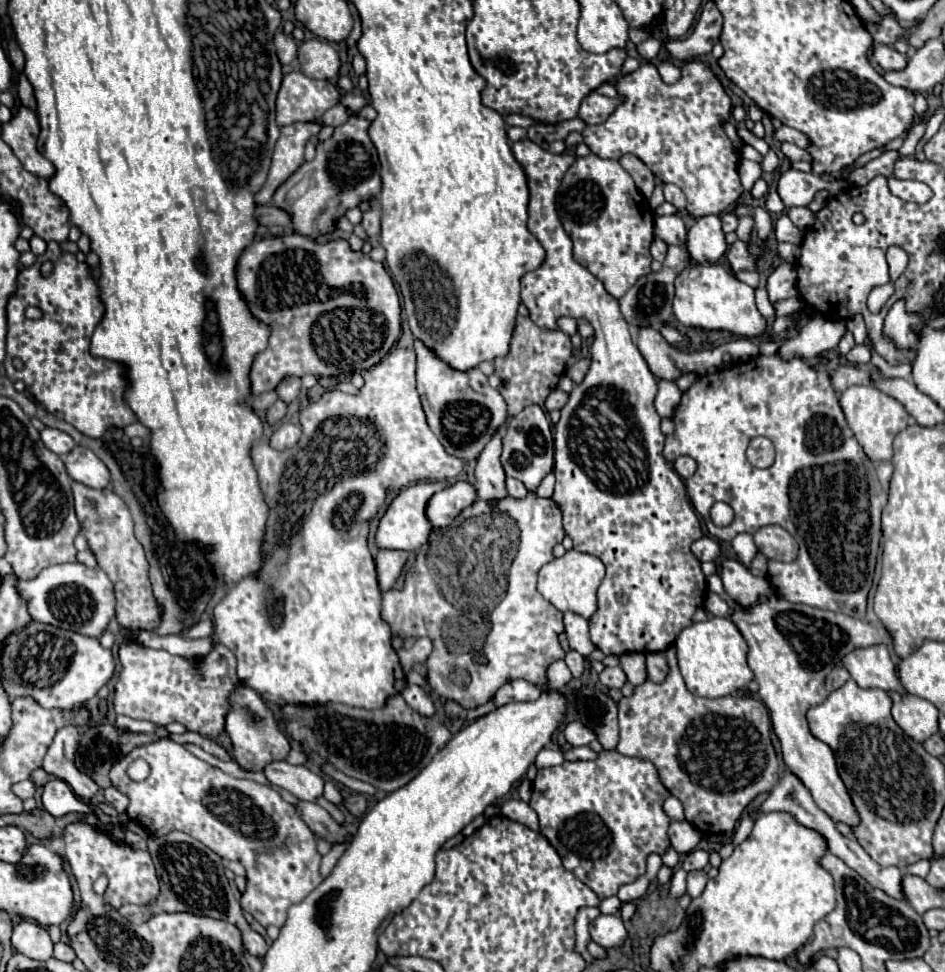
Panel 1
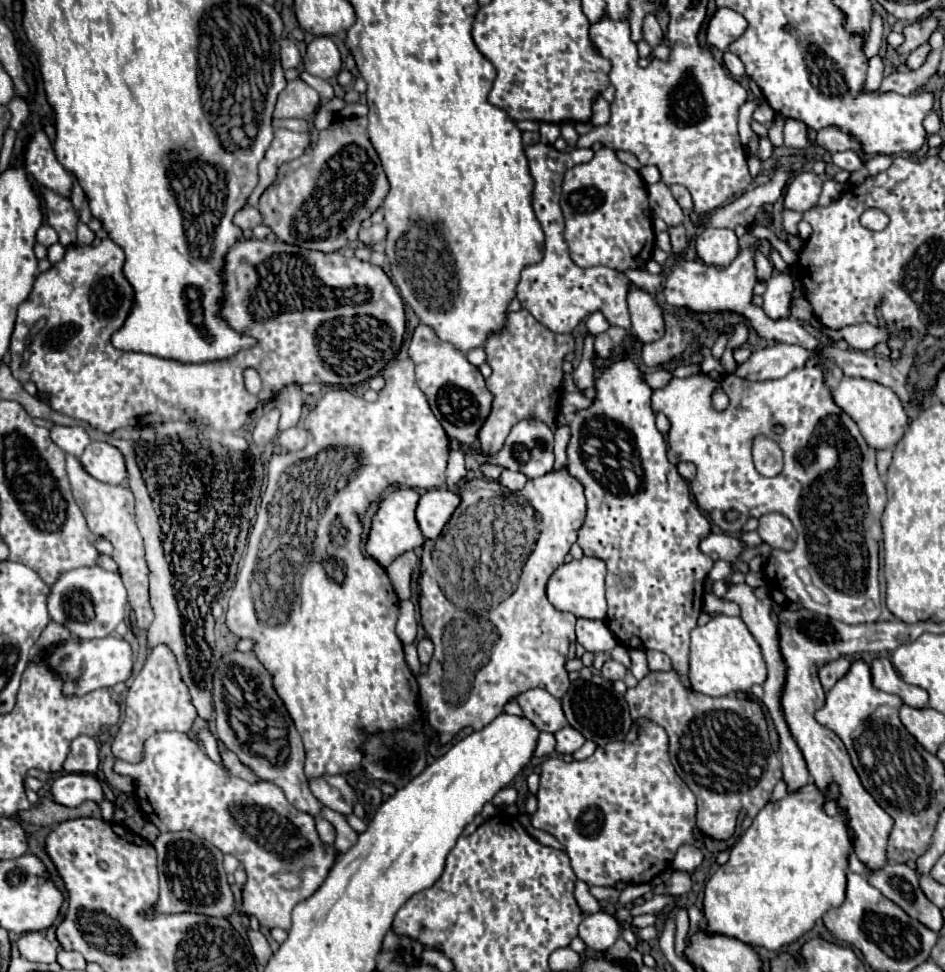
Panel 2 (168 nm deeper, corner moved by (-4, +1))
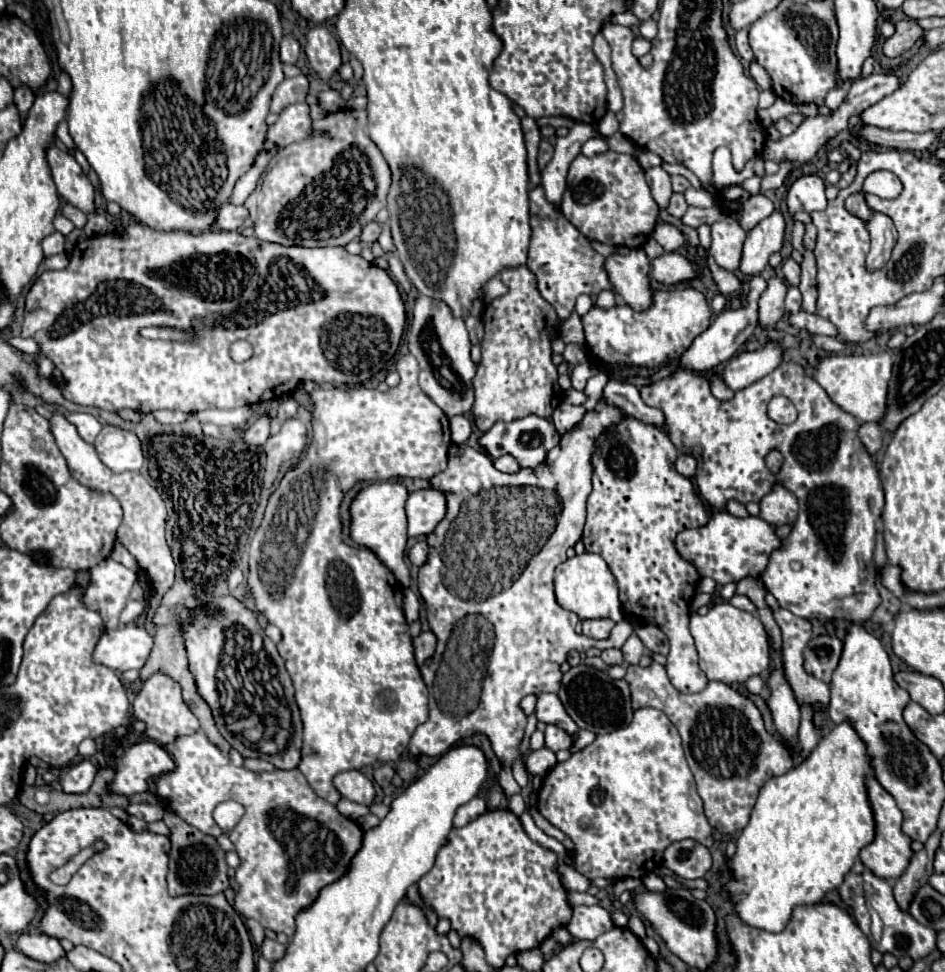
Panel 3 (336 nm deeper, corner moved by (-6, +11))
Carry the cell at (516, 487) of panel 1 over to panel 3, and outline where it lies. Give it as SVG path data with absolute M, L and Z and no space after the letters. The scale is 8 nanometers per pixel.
M502 455L502 457L498 457L498 459L494 461L494 467L496 467L498 471L504 471L504 473L516 473L516 471L520 469L518 461L516 461L512 455Z

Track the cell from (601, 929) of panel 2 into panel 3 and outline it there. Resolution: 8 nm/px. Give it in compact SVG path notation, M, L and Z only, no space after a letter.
M600 905L572 907L570 923L566 923L566 929L574 939L588 939L588 941L598 939L602 933L610 931L612 927L614 923L610 911Z

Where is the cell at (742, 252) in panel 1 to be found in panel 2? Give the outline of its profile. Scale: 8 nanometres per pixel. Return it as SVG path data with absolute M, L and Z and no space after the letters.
M756 251L756 253L754 253L754 265L756 265L756 275L758 275L758 279L760 279L762 283L766 283L766 281L770 279L770 275L772 275L772 265L770 265L768 257L762 255L760 251Z

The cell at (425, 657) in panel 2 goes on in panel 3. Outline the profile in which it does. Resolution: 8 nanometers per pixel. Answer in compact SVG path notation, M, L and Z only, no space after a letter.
M424 631L420 633L416 639L413 639L414 656L417 665L420 667L422 663L430 659L434 655L436 649L436 635L432 631Z

